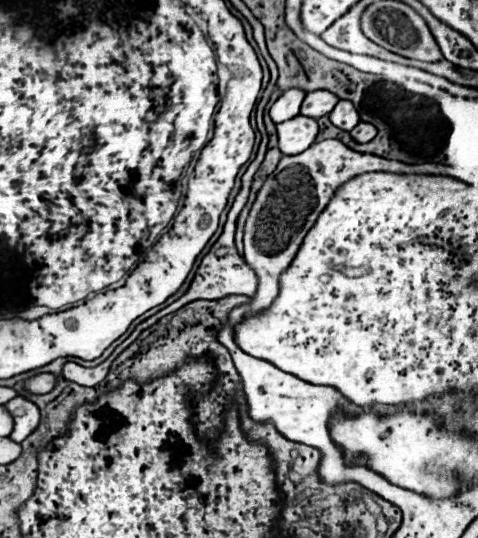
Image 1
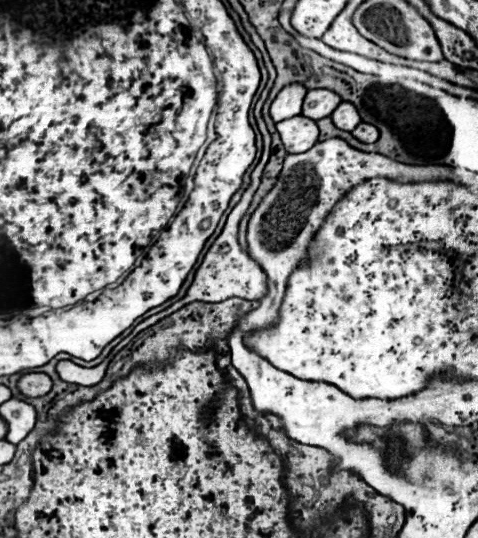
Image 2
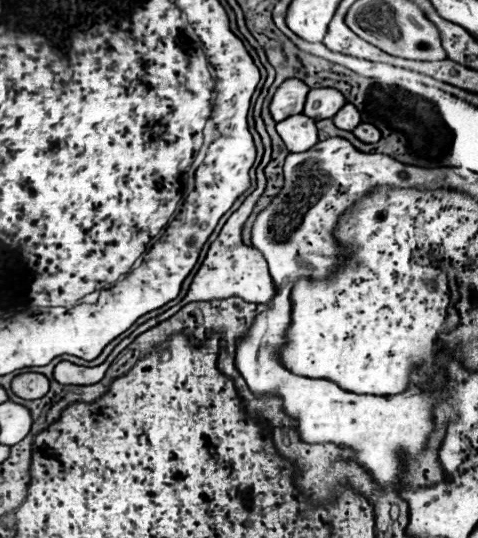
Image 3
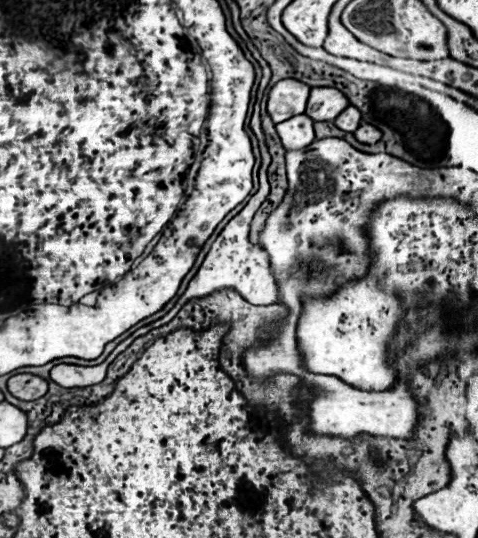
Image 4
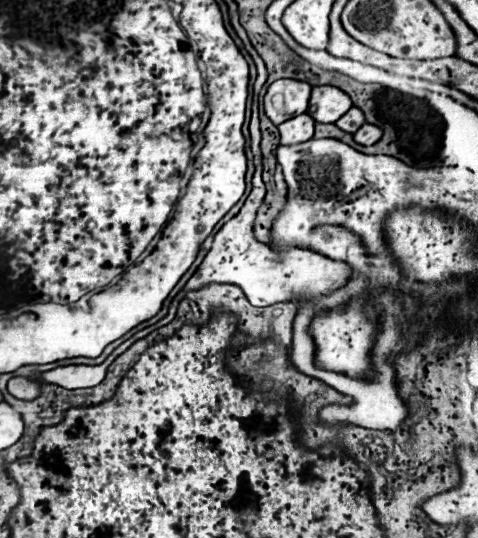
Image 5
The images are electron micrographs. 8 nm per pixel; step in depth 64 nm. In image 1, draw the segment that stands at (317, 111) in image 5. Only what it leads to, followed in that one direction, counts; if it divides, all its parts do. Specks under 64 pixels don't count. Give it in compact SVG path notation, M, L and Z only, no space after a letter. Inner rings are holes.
M310 92L302 102L300 114L308 118L322 118L332 112L336 102L338 102L338 96L334 96L332 92Z

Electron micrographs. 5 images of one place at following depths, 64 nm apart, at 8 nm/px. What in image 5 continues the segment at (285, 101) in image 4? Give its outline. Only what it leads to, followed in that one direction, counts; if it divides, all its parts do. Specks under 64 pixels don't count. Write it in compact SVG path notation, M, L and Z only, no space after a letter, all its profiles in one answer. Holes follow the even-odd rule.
M276 80L274 84L268 86L268 92L264 96L264 112L266 116L278 126L284 120L290 120L298 114L304 114L308 108L308 100L310 100L310 84L302 84L300 80Z

